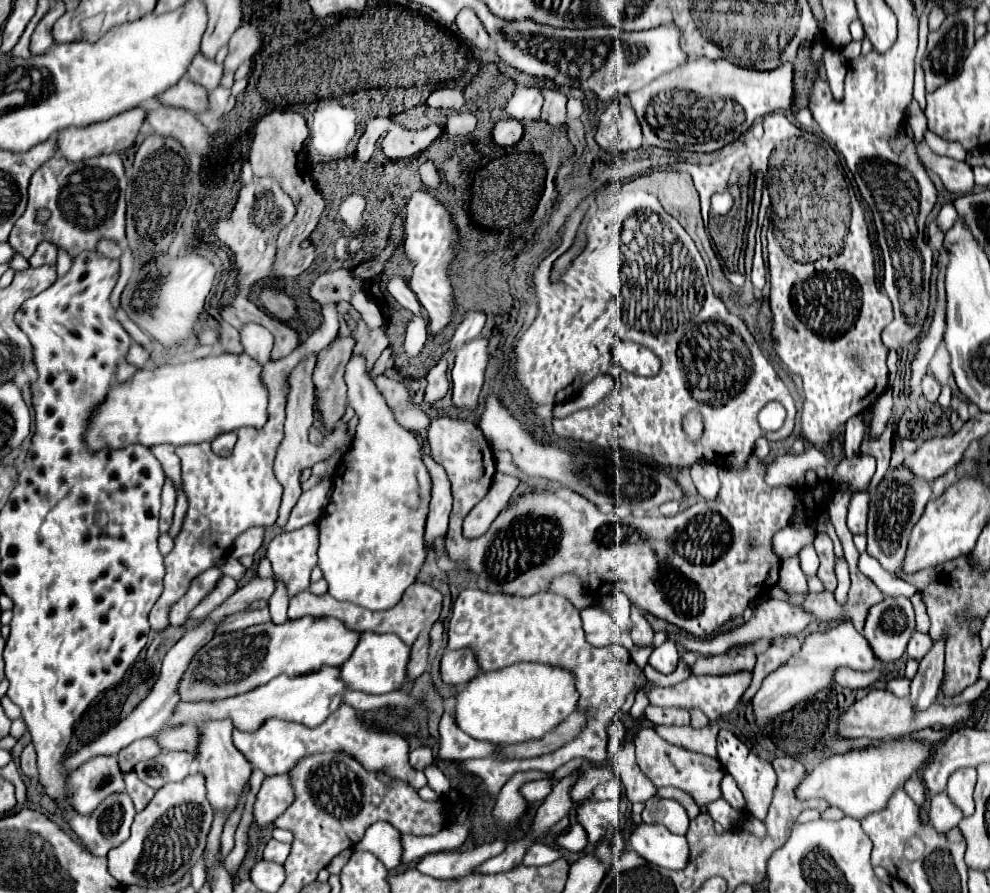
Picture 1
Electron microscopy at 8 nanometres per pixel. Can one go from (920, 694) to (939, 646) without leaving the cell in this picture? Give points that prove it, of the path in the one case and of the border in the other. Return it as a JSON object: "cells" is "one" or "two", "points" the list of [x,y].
{"cells":"one","points":[[924,693]]}

